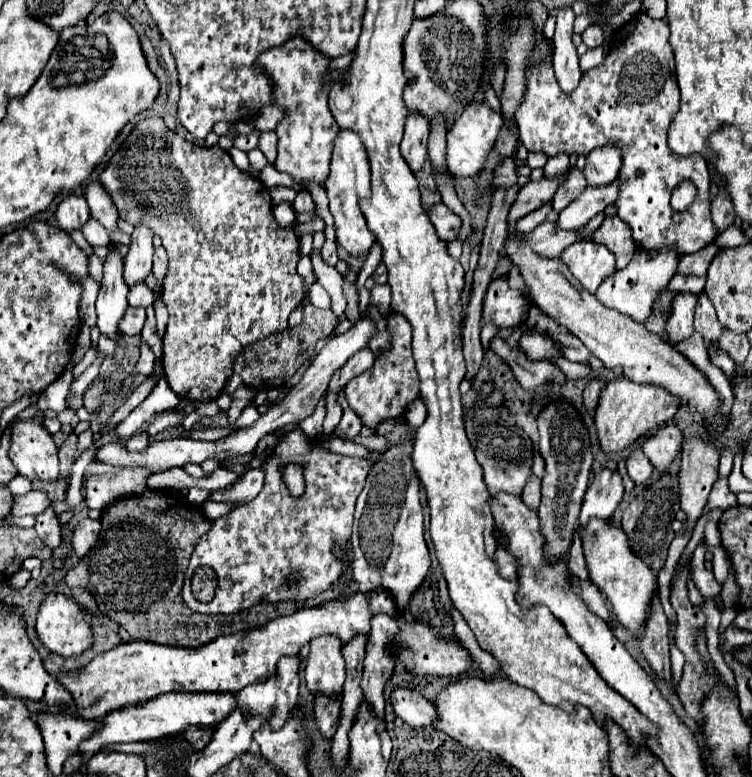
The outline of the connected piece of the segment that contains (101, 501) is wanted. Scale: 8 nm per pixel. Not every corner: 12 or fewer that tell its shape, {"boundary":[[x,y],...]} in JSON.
{"boundary":[[120,469],[86,481],[86,505],[104,509],[144,489],[148,473]]}

